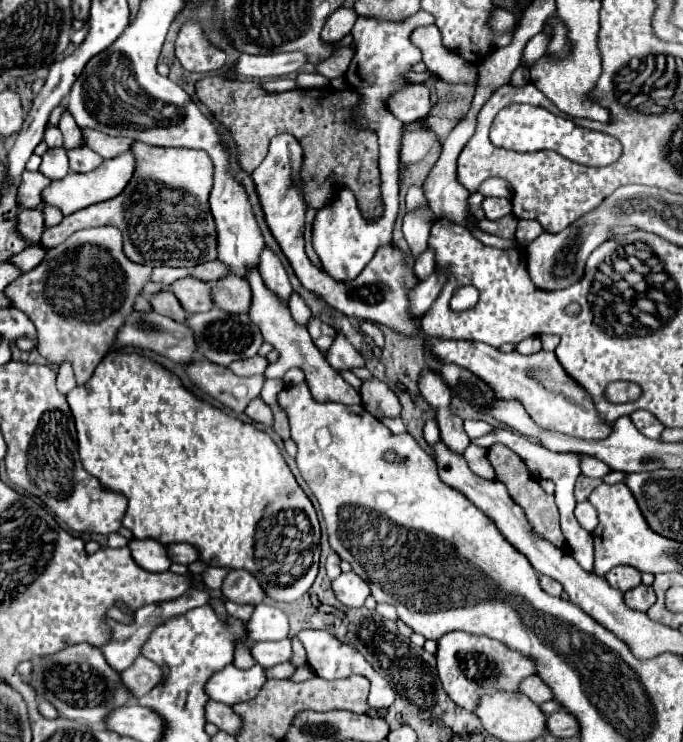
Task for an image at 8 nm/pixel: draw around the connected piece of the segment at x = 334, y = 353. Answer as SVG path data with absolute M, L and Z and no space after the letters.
M337 335L335 343L331 345L331 351L327 351L325 357L335 371L353 371L357 367L365 367L363 357L351 347L351 343L347 343L343 335Z

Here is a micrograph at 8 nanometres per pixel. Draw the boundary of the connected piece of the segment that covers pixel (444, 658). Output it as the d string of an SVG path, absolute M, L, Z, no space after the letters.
M461 631L445 633L437 641L437 671L443 683L445 693L463 709L473 711L477 697L487 691L517 691L523 677L535 673L533 661L523 657L517 651L511 651L503 643L491 639L491 637L479 637L479 635L467 635Z

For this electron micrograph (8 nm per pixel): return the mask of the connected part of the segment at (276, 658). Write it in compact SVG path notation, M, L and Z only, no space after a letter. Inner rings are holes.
M291 639L253 643L251 645L251 655L261 667L273 667L277 663L289 661L289 657L291 657Z

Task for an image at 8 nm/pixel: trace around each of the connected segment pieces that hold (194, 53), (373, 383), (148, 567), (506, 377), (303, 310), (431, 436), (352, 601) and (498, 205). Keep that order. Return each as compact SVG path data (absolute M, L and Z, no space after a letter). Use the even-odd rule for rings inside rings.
M187 21L177 37L177 59L187 71L211 73L225 65L225 53L211 47L203 31L193 21Z
M375 377L369 381L363 381L363 389L361 389L361 397L363 397L363 405L365 409L377 417L391 417L397 419L401 417L401 403L395 397L395 393L381 381L377 381Z
M133 539L129 543L129 549L131 549L131 557L133 561L143 567L145 571L151 571L151 573L161 573L161 571L167 571L171 561L167 559L167 551L165 551L165 545L161 543L155 543L151 539L145 539L145 541L139 541L139 539Z
M427 335L425 341L431 345L433 355L437 355L443 363L461 365L471 373L475 373L479 379L483 379L493 389L497 399L501 401L517 399L525 407L529 417L543 429L597 441L607 439L613 431L613 425L603 423L603 419L599 417L591 395L563 369L555 353L549 351L539 351L533 355L521 355L517 351L499 353L495 347L487 343L443 341L443 339L431 339Z
M293 293L291 303L289 303L289 309L291 309L291 315L293 315L293 319L295 319L295 323L297 323L297 325L303 325L303 327L307 327L307 325L309 325L311 311L309 311L309 307L299 299L299 295L297 295L297 293Z
M427 421L427 425L425 425L423 431L425 431L425 441L427 441L429 445L435 445L435 443L441 441L439 429L437 429L437 423L435 423L435 421Z
M353 571L341 573L333 581L333 591L335 591L335 597L347 607L363 607L365 599L369 597L369 585Z
M485 197L481 203L487 219L501 219L511 213L511 201L499 197Z

